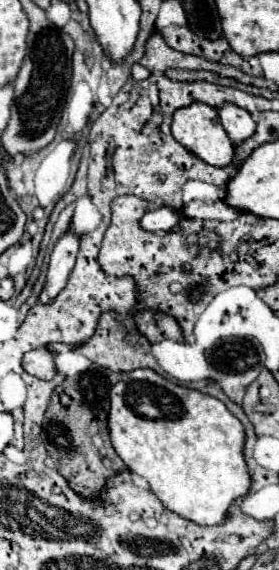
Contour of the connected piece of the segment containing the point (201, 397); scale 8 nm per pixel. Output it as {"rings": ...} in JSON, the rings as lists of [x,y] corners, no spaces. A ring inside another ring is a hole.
{"rings":[[[132,370],[128,372],[128,382],[116,382],[116,386],[112,386],[110,390],[110,410],[108,410],[108,434],[110,434],[110,440],[112,440],[112,446],[116,450],[116,454],[124,460],[124,464],[128,466],[130,472],[142,476],[148,484],[150,484],[150,490],[160,498],[160,502],[180,514],[182,518],[188,518],[200,526],[212,526],[212,524],[222,524],[224,518],[226,518],[226,512],[228,512],[228,506],[244,496],[250,488],[250,474],[248,474],[248,468],[246,468],[246,462],[244,462],[244,456],[242,456],[242,446],[244,446],[244,426],[240,424],[240,420],[218,400],[218,398],[212,398],[204,392],[198,392],[198,390],[190,390],[190,388],[184,388],[184,386],[178,386],[170,380],[166,380],[164,376],[156,374],[154,370]]]}

